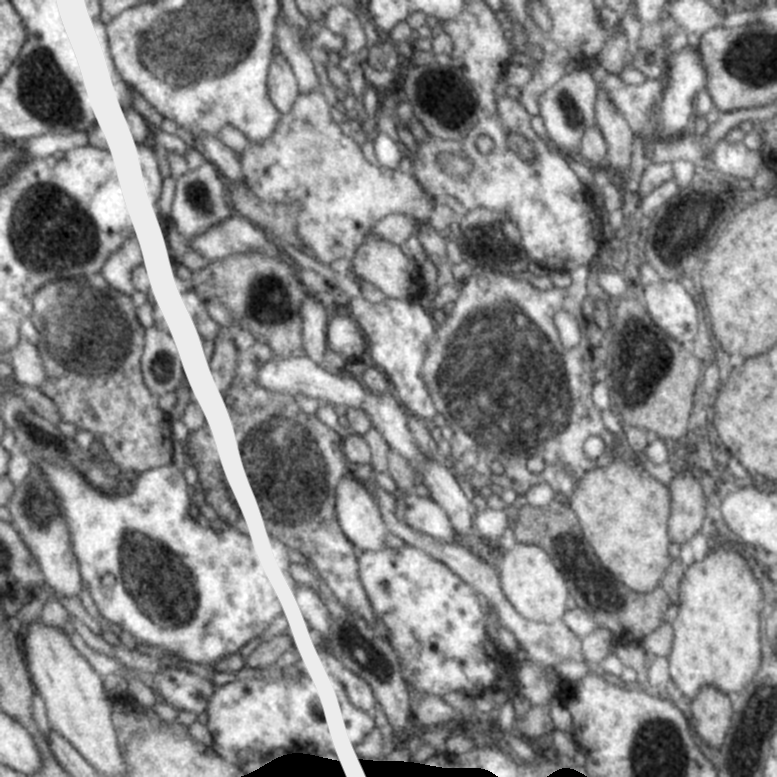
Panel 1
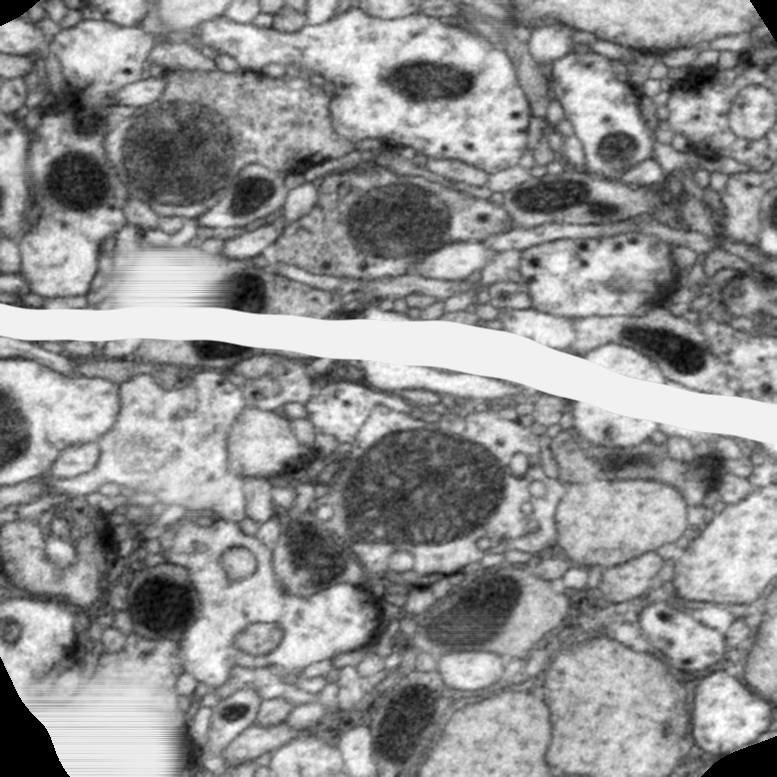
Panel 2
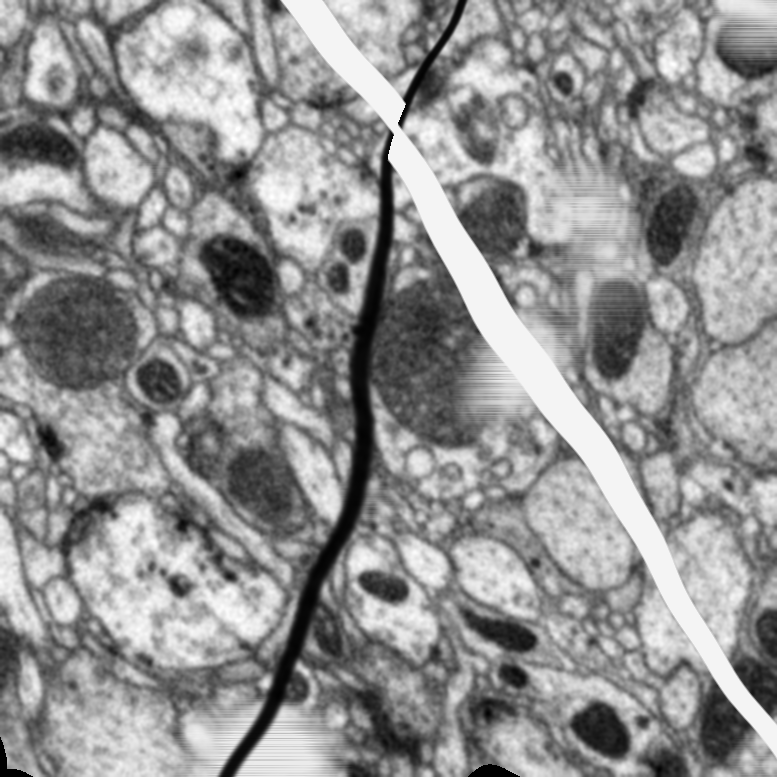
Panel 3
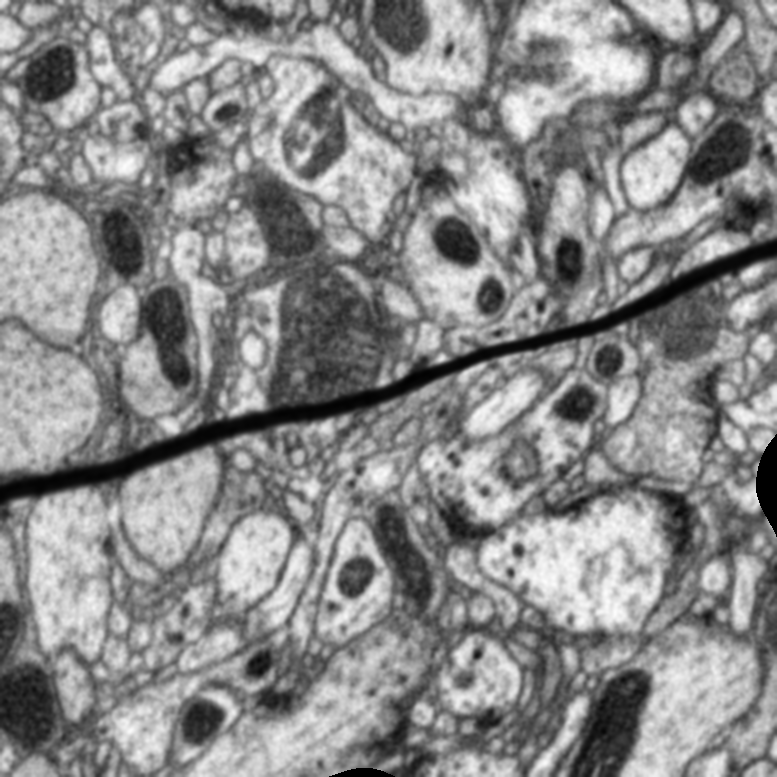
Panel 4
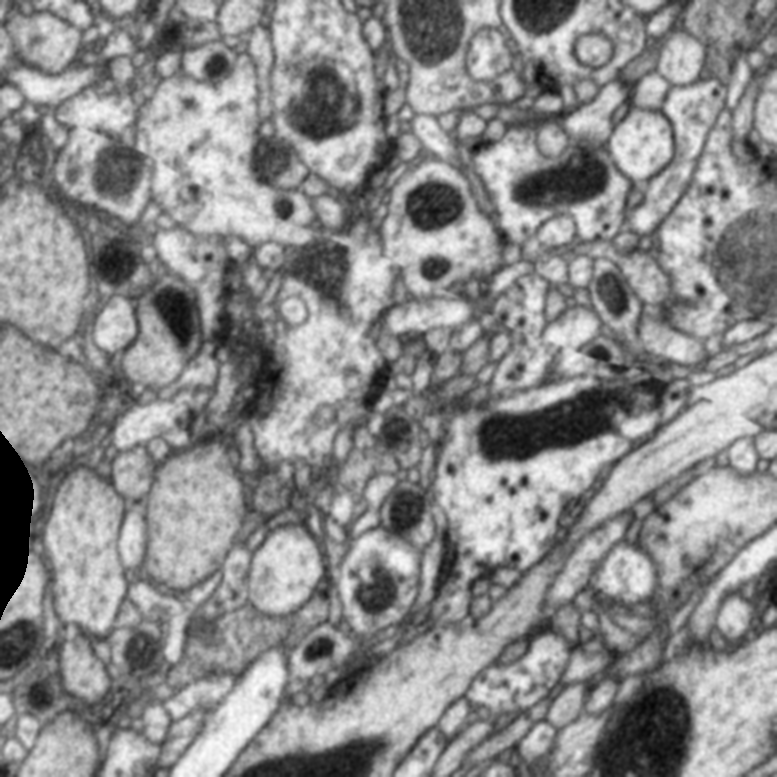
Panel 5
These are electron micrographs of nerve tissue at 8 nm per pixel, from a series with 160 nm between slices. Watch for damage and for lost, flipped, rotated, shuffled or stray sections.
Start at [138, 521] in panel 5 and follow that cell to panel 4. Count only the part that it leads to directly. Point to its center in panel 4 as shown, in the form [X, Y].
[137, 570]

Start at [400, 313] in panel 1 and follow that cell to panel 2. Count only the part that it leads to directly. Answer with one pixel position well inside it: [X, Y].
[338, 410]

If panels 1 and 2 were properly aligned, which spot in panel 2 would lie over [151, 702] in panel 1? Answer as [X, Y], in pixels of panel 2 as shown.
[530, 20]

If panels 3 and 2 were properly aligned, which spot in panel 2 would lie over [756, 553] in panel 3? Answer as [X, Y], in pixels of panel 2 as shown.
[727, 618]

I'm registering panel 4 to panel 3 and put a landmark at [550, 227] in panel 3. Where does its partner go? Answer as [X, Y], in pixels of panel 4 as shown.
[235, 247]

